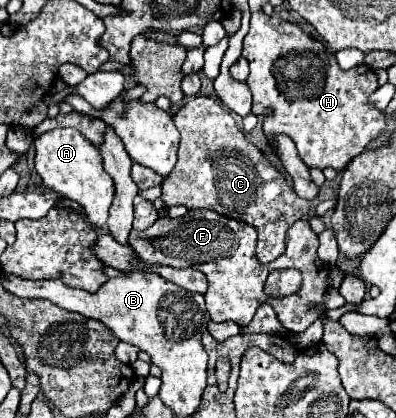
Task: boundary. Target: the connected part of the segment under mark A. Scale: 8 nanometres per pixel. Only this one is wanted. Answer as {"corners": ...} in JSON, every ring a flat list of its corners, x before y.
{"corners":[[55,128,55,130,43,132,43,134,39,134,39,136,33,138,33,146,35,146,35,170,37,170,37,174,43,178,43,184,45,184,49,190,61,192,67,200,75,200,77,204,81,204,81,206,85,208,85,214,87,214,87,218,89,218,89,222,91,222,93,226,103,226,105,220,107,220,111,202,113,202,115,188,113,188,111,176,103,170,103,158,99,156,99,148,97,148,95,144,91,144,91,142,89,142,79,130,75,130,75,128]]}

